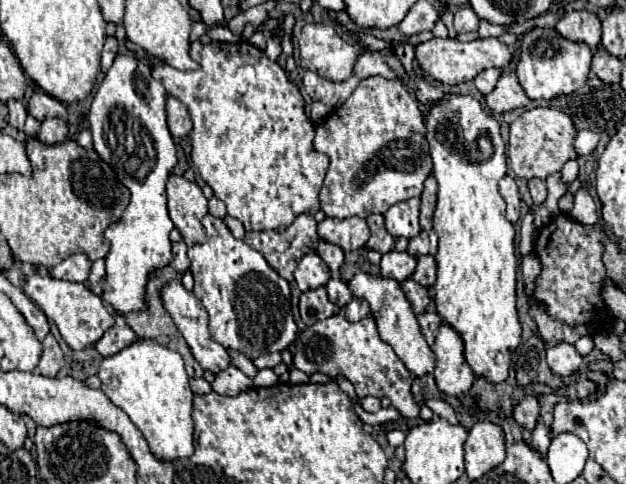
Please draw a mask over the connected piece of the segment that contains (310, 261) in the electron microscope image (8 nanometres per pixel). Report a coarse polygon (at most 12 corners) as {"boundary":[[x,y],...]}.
{"boundary":[[310,252],[294,270],[298,288],[324,286],[330,270],[316,252]]}

